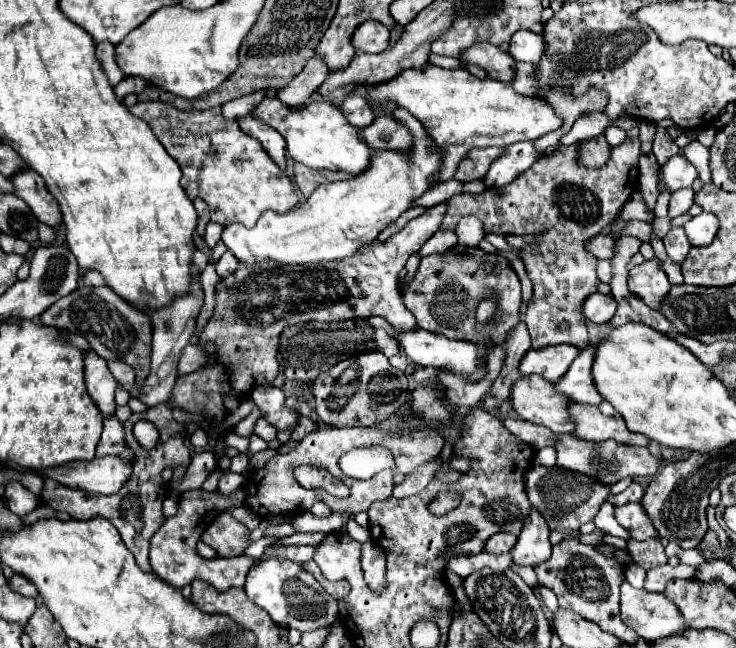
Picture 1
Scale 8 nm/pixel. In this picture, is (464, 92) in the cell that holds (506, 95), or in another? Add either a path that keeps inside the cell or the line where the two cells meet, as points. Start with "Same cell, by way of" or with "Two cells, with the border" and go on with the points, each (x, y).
Same cell, by way of (485, 99)

